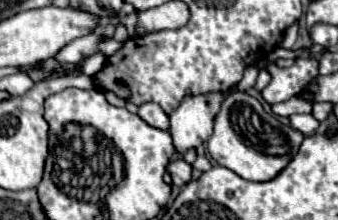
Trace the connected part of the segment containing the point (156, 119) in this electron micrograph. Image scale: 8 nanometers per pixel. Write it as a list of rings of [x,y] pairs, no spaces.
[[[144,103],[138,107],[138,115],[152,127],[168,129],[168,115],[156,103]]]

